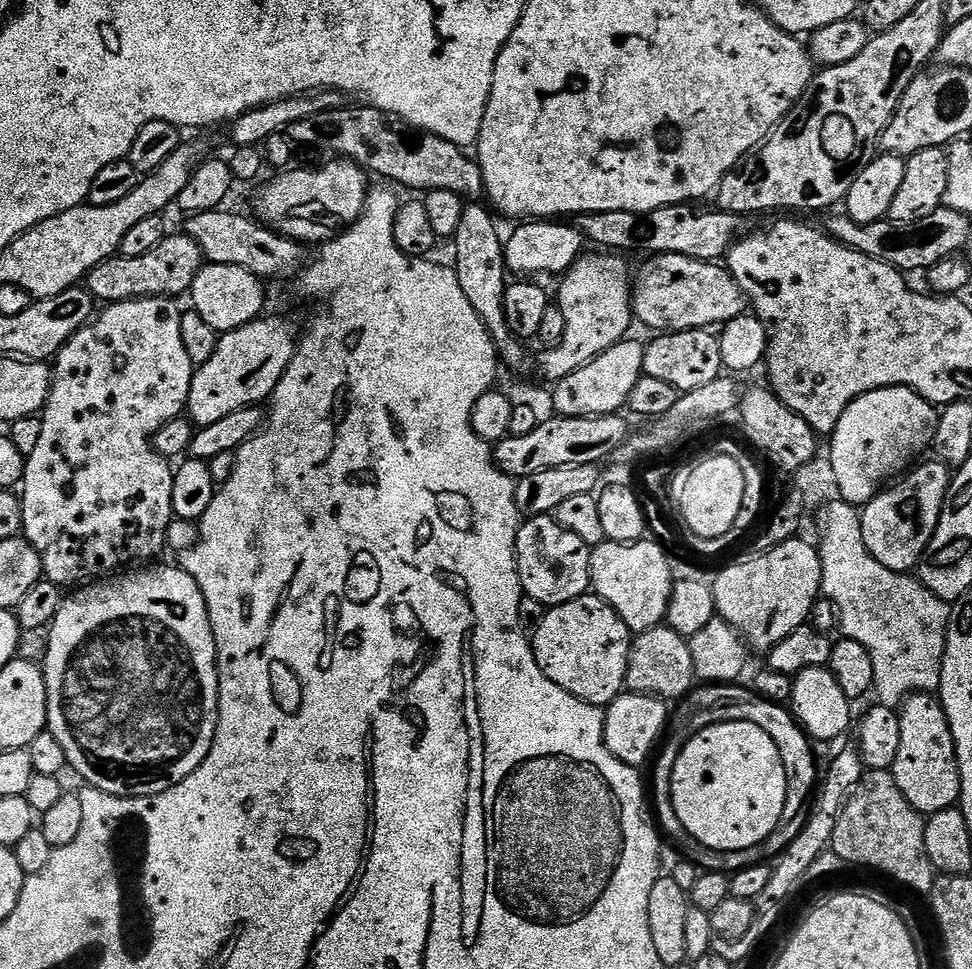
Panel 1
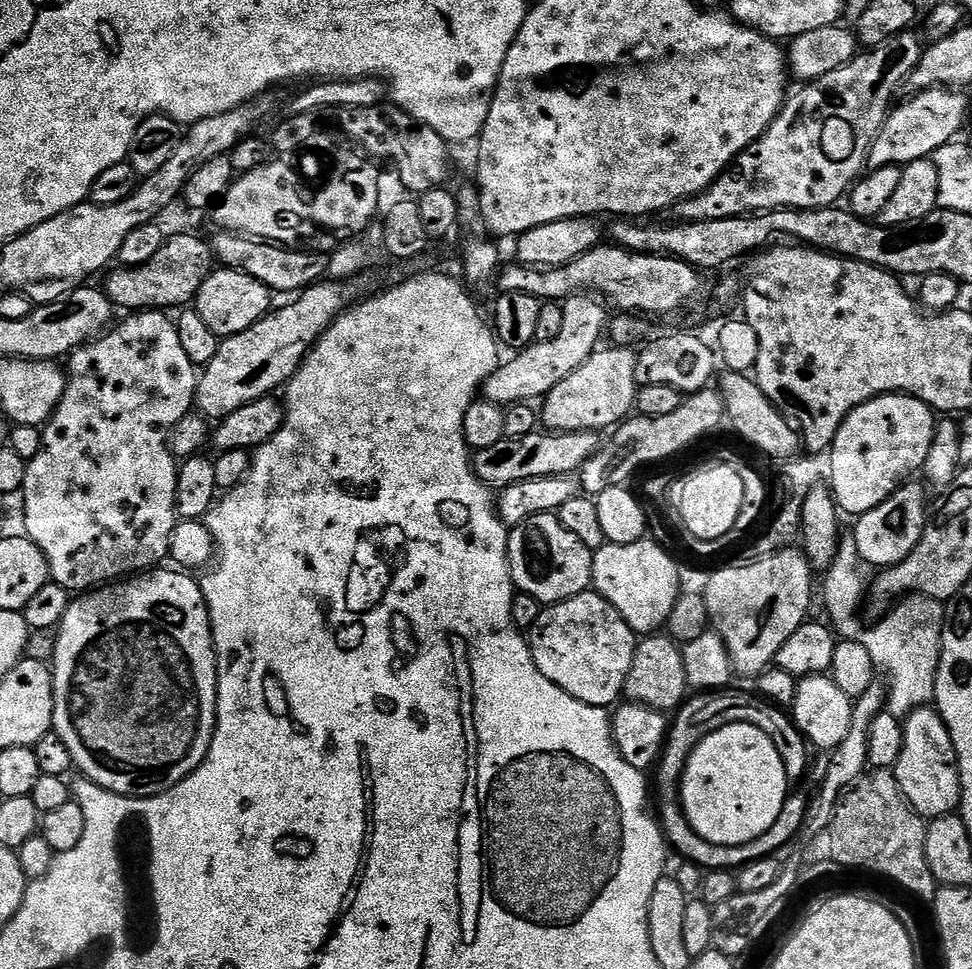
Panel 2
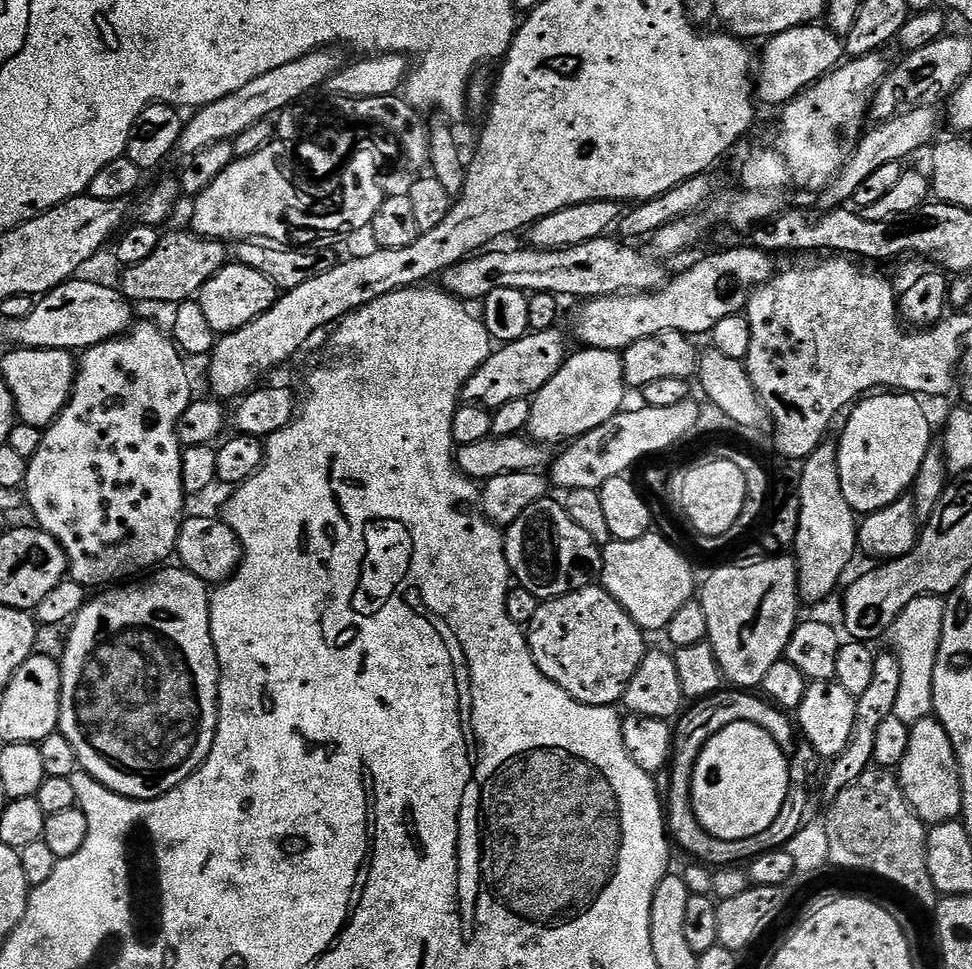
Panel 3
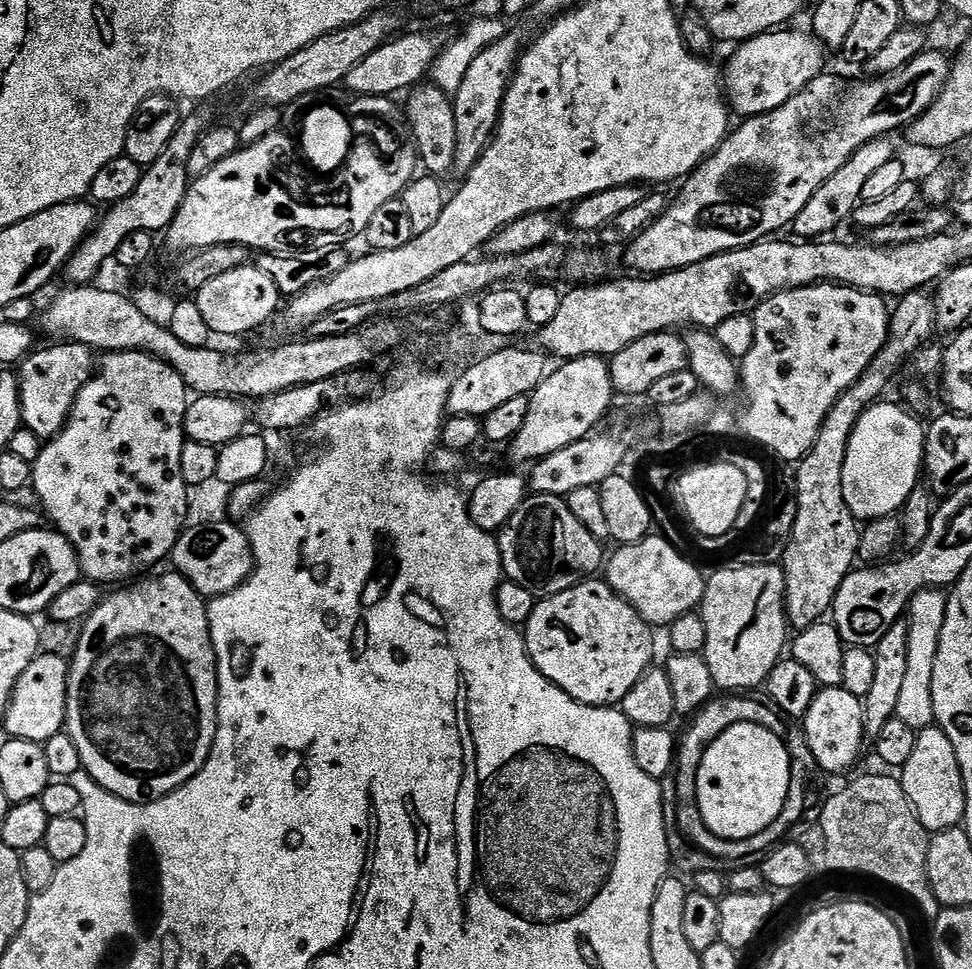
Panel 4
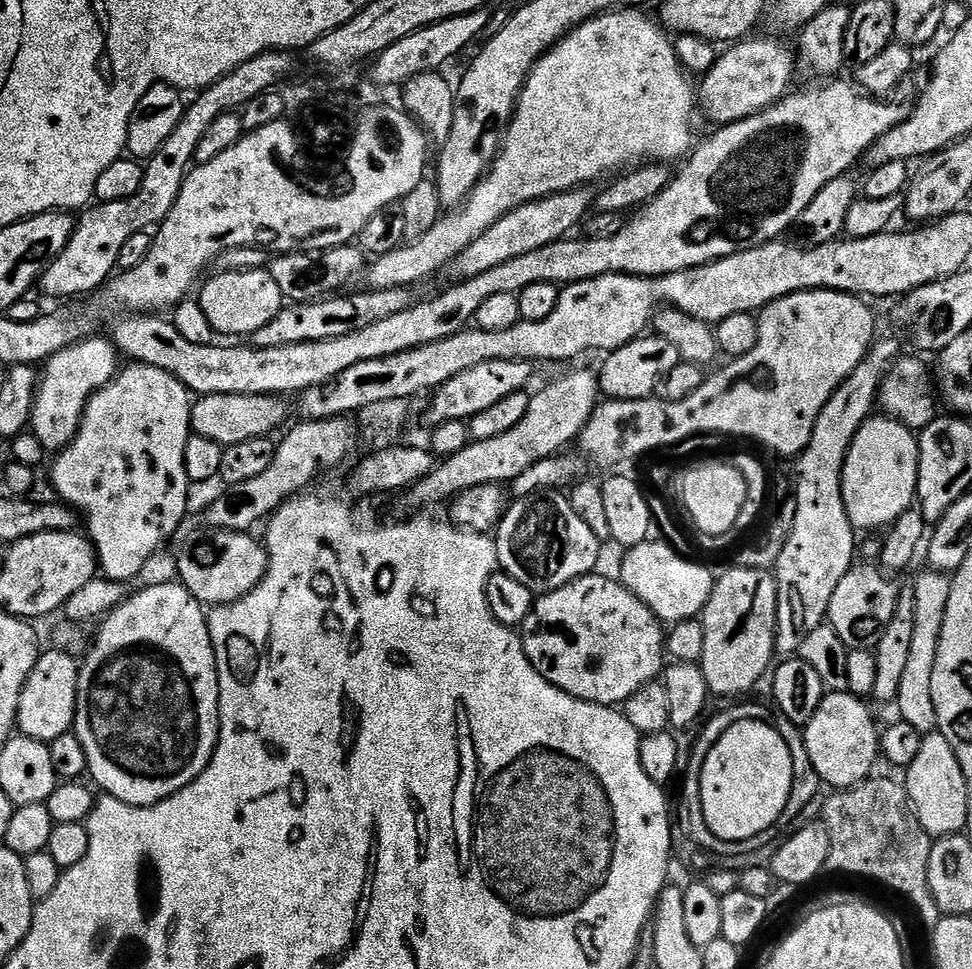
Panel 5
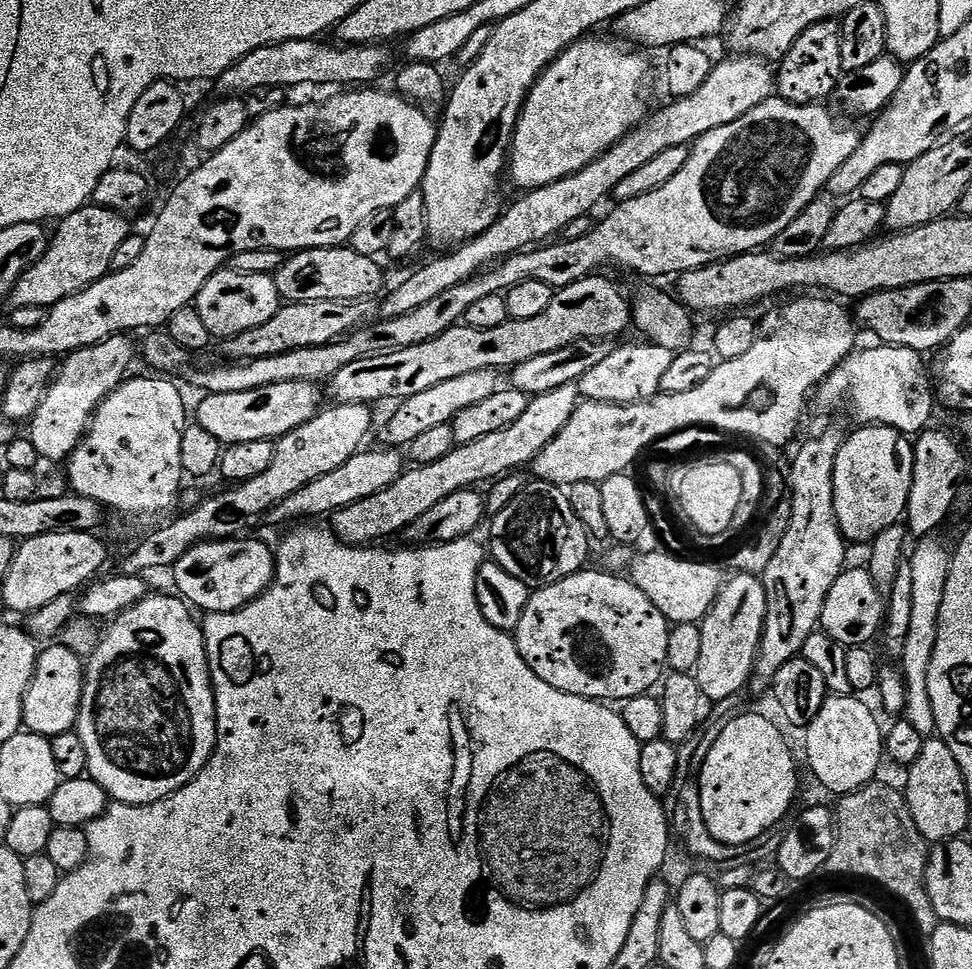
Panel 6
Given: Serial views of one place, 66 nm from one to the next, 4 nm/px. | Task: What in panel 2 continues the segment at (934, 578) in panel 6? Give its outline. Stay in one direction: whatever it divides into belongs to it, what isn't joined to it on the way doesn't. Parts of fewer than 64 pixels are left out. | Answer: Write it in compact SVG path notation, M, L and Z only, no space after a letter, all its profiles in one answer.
M909 594L875 621L873 628L859 633L858 638L874 662L877 673L888 686L887 711L903 721L919 708L927 708L936 699L938 662L942 650L945 605L928 596Z

